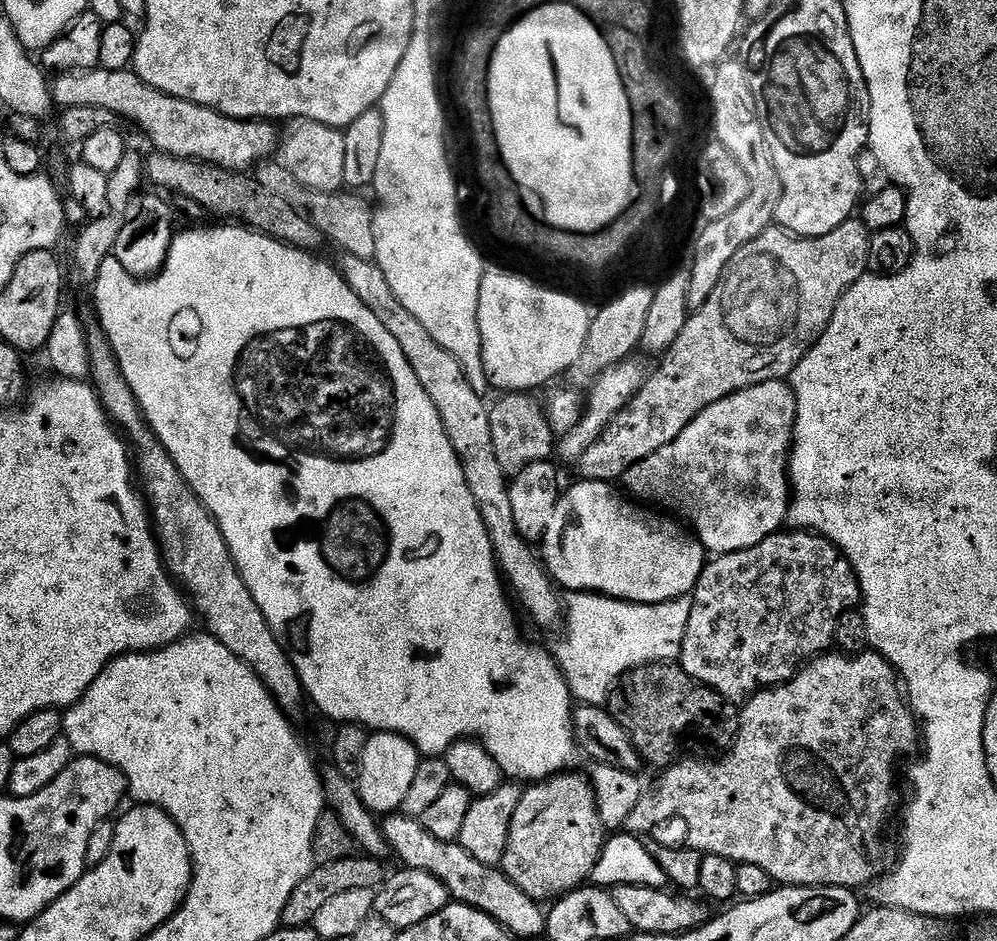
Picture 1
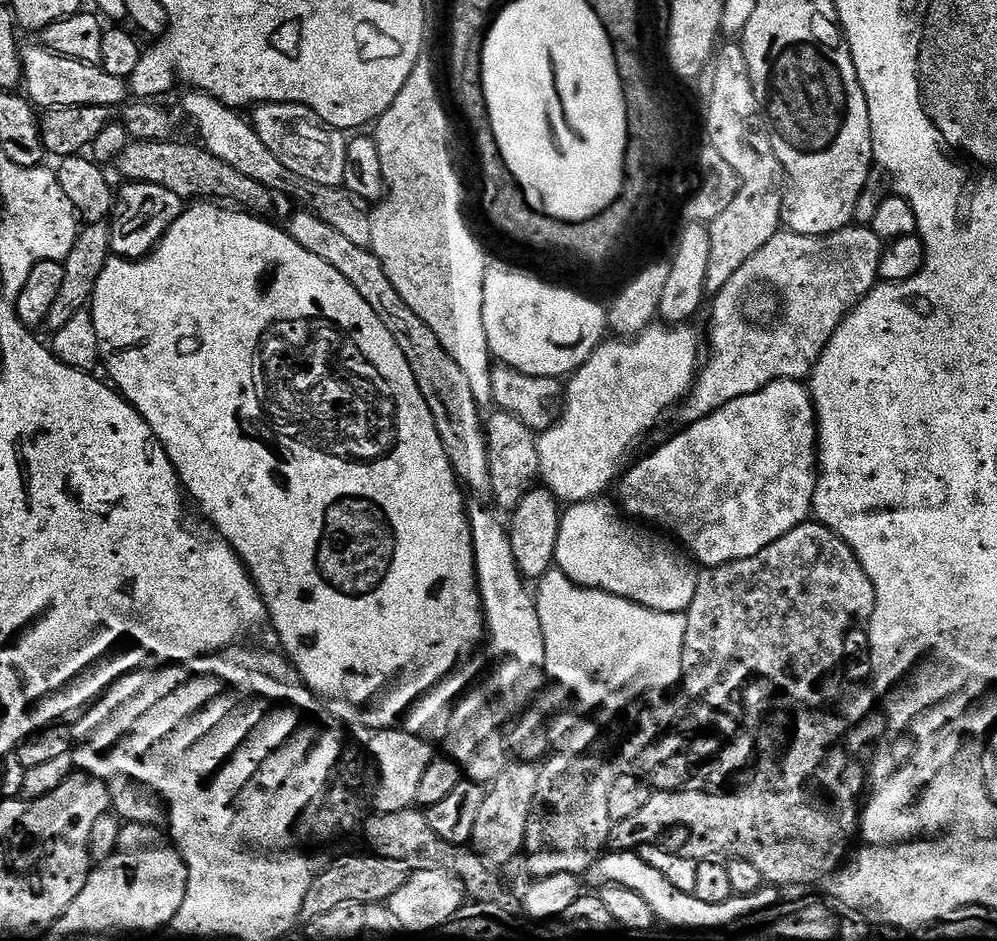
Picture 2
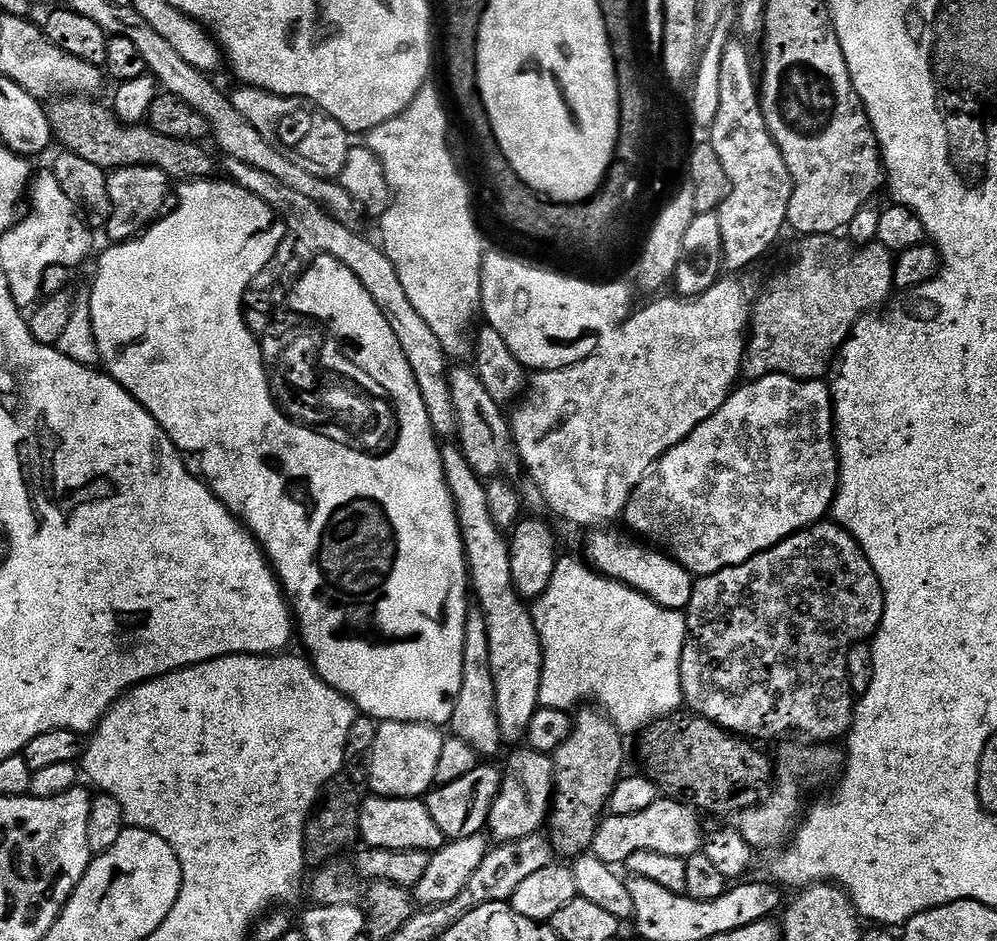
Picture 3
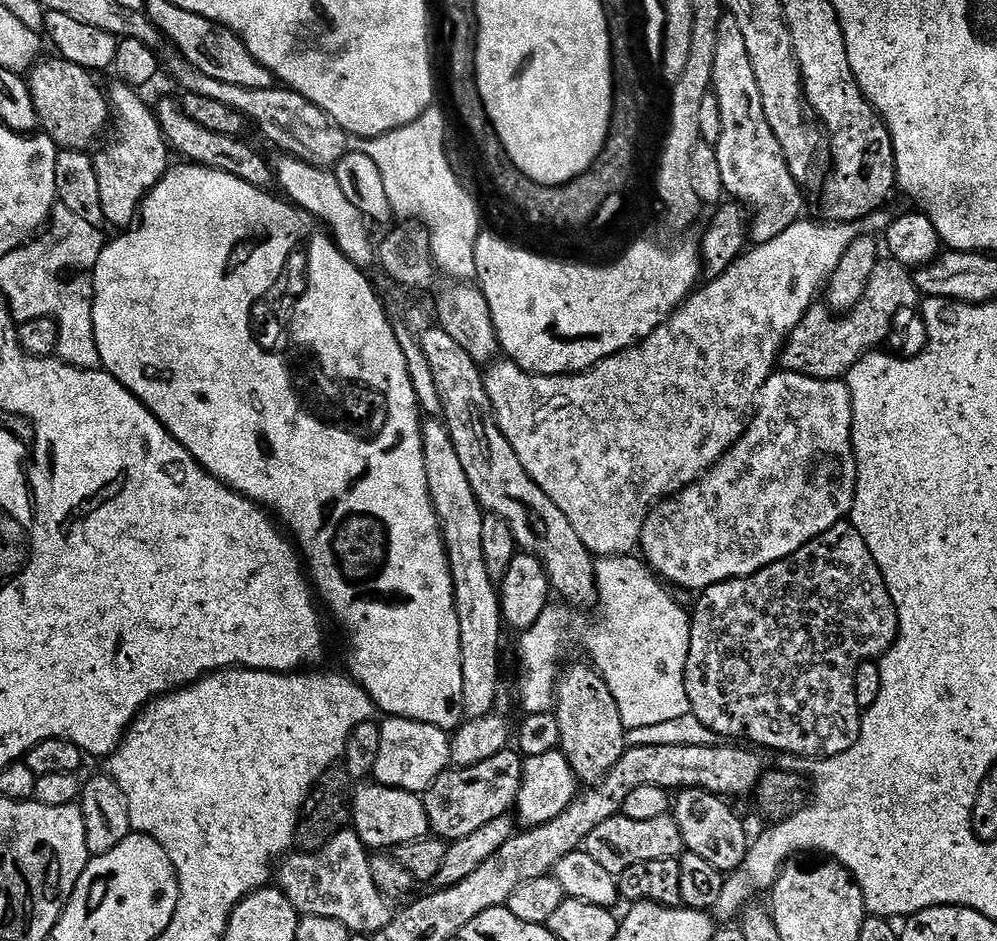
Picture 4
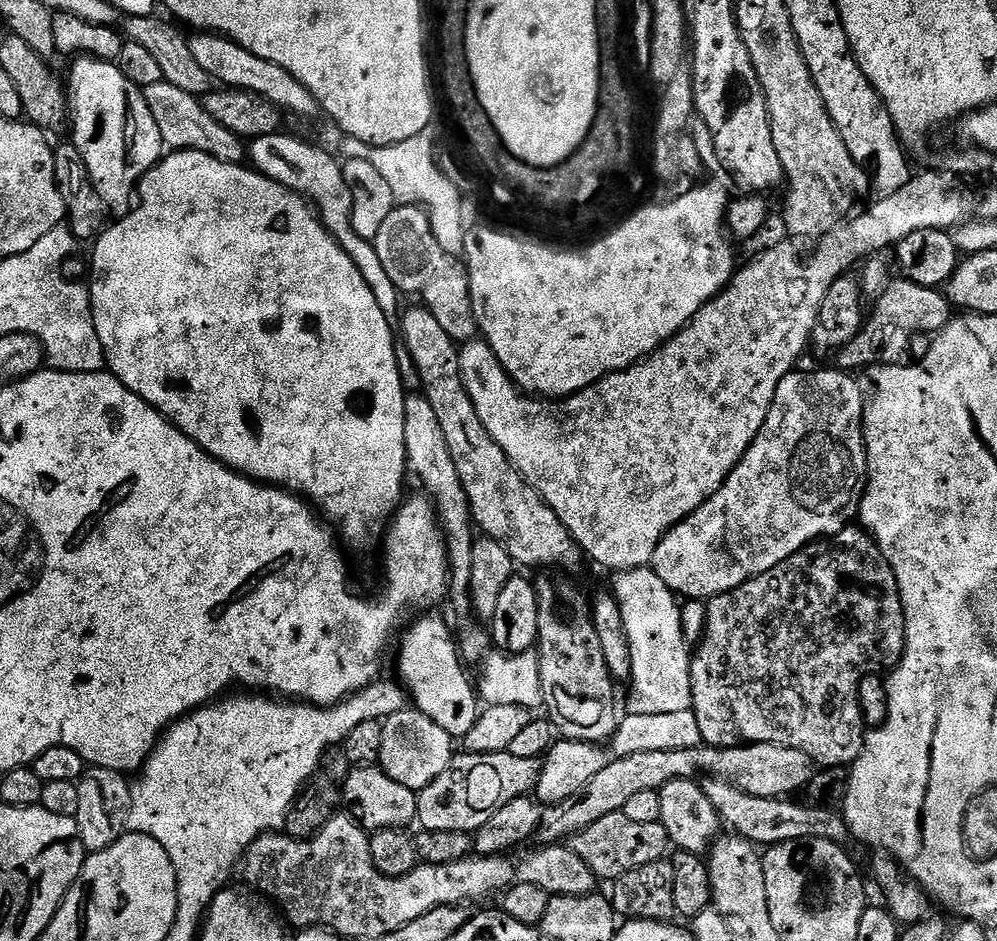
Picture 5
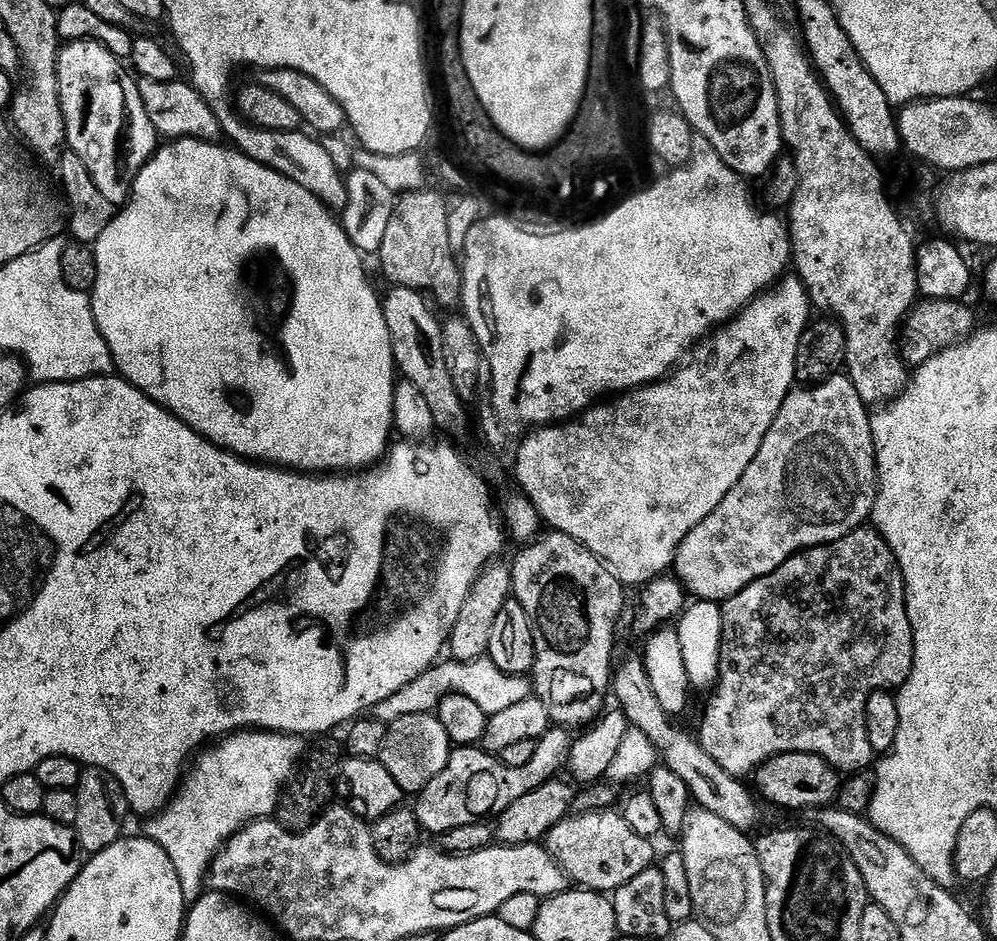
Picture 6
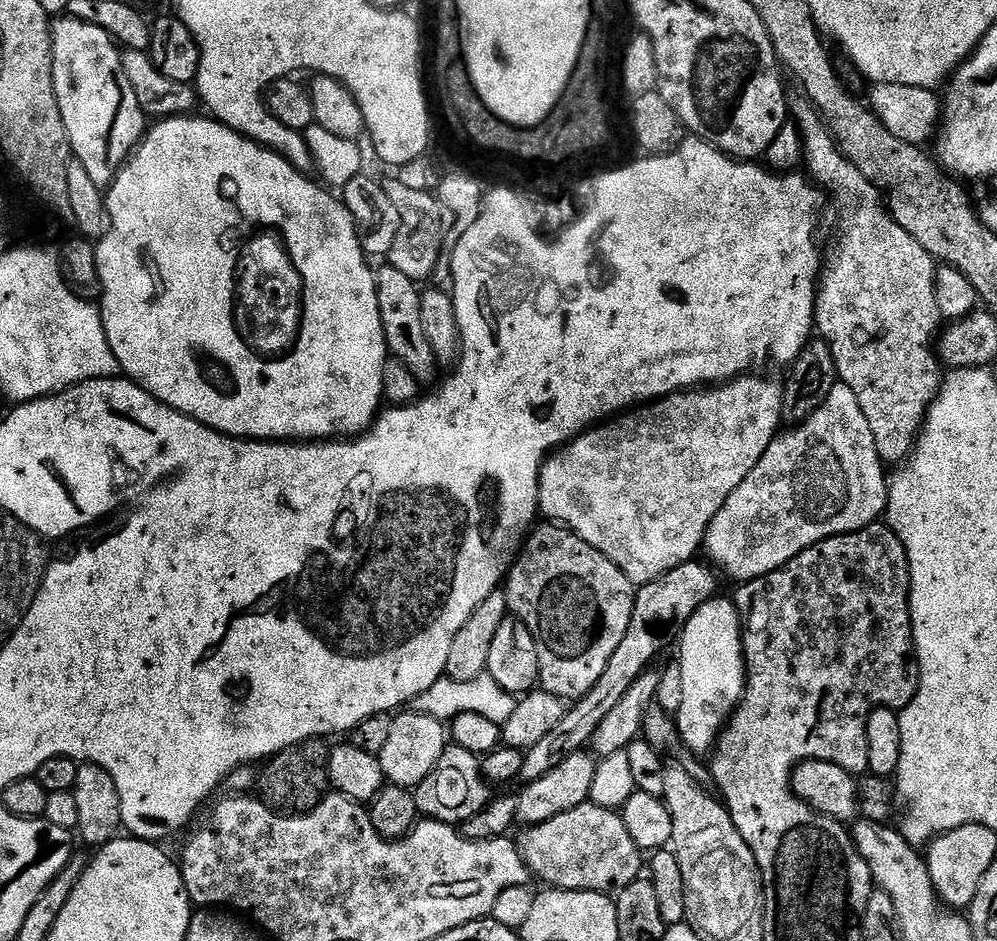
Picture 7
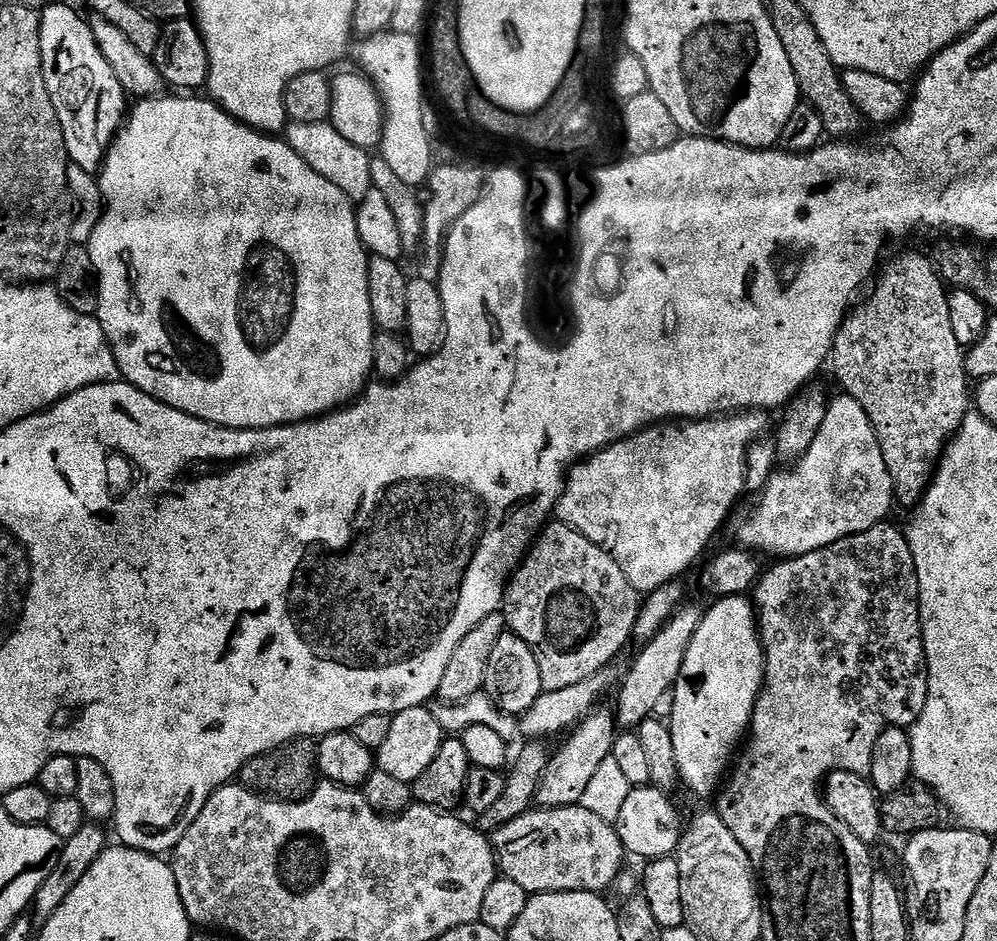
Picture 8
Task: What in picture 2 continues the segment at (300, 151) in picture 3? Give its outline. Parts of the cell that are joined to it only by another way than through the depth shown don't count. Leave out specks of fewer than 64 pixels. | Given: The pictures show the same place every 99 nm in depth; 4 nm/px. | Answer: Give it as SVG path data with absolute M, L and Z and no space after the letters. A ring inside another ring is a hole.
M258 104L253 112L256 112L250 116L253 130L269 150L274 150L286 170L294 170L294 174L302 174L302 178L318 182L318 186L343 185L349 137L341 129L332 128L314 110L301 104Z

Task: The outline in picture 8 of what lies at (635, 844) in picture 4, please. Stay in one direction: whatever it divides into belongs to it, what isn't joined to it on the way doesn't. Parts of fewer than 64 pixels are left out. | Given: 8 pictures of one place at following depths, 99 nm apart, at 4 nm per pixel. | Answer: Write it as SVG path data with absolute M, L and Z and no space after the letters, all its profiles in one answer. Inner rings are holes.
M577 806L575 808L542 808L537 807L531 812L522 814L518 818L514 818L514 822L506 822L506 826L502 826L498 831L491 833L490 839L492 847L496 849L496 863L499 871L502 873L503 879L518 882L518 886L522 886L522 890L526 890L529 894L537 892L598 892L607 893L607 888L611 889L616 881L620 879L621 872L625 871L626 853L624 843L620 837L617 825L613 822L603 820L598 815L591 813L590 810Z

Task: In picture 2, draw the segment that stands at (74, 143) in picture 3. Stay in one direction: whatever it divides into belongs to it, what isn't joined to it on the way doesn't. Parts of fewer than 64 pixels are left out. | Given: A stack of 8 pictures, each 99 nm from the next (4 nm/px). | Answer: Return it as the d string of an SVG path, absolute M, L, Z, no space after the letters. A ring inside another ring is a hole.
M179 139L129 141L118 156L116 166L125 181L144 181L156 186L166 186L166 190L174 190L185 202L227 202L240 210L247 210L253 216L267 217L267 212L276 208L277 197L272 189L262 186L262 182L254 182L254 178L246 178L234 166L222 162L222 158L214 158L210 150L199 143L179 144Z

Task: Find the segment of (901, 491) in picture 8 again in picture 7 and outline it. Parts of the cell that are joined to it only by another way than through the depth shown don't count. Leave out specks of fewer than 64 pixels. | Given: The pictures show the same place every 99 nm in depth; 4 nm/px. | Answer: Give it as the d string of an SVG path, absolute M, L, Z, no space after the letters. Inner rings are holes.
M807 98L799 99L791 101L790 116L800 130L803 144L803 167L808 167L806 169L807 175L827 193L830 197L831 207L832 204L836 207L836 249L829 256L827 253L826 256L826 267L823 269L822 279L816 293L814 328L828 343L830 350L834 354L834 366L836 367L839 383L850 386L850 390L854 390L854 398L858 398L858 406L862 406L862 414L866 414L866 422L870 422L870 430L874 430L874 442L878 446L880 459L884 461L885 465L900 466L912 455L912 449L916 447L920 430L924 427L924 417L928 414L928 408L935 402L942 383L942 365L937 349L933 347L934 341L942 328L942 317L936 301L936 269L938 264L937 261L932 259L929 252L922 250L922 246L918 246L918 242L914 242L914 238L910 238L910 234L906 234L906 230L902 230L902 226L898 226L898 222L894 222L894 218L888 213L887 207L882 203L880 189L867 180L862 174L862 170L858 170L858 166L851 164L841 154L840 147L836 144L836 139L830 134L830 130L824 125L824 121L820 119L815 106Z

